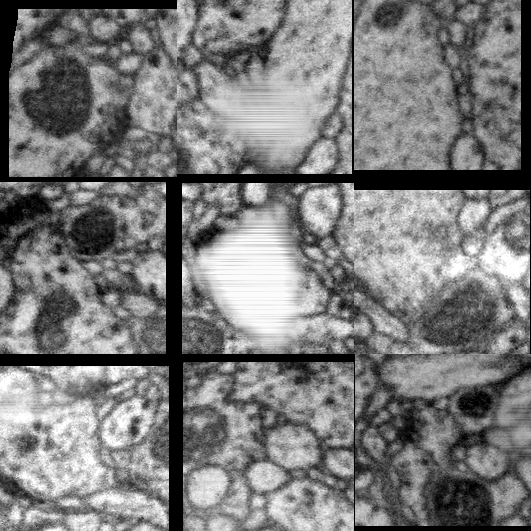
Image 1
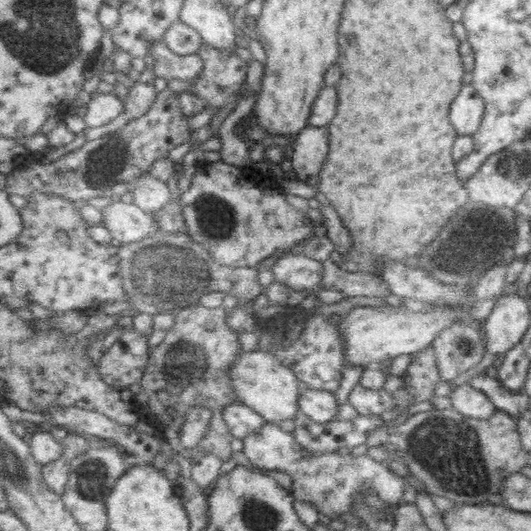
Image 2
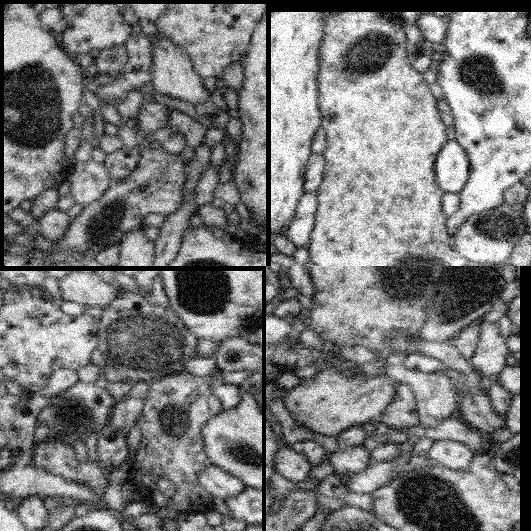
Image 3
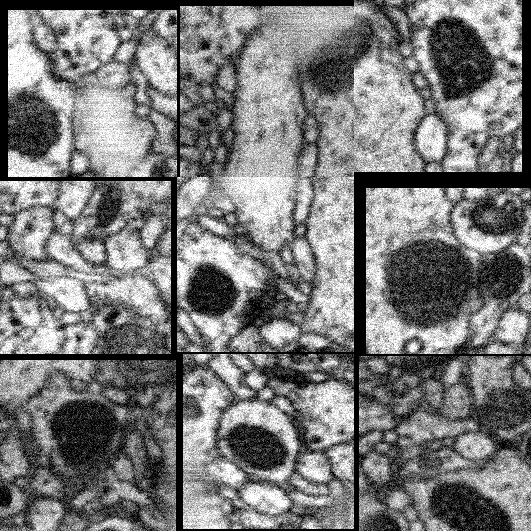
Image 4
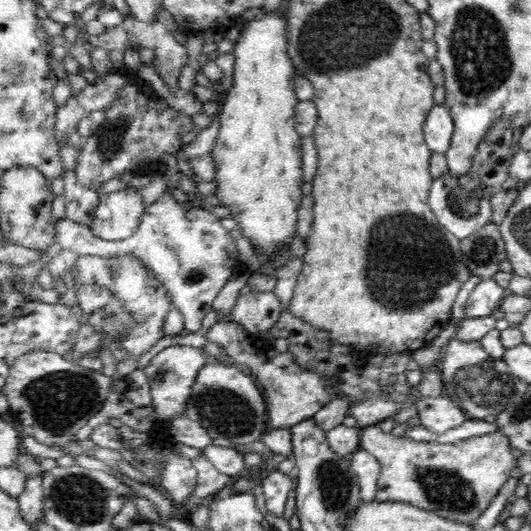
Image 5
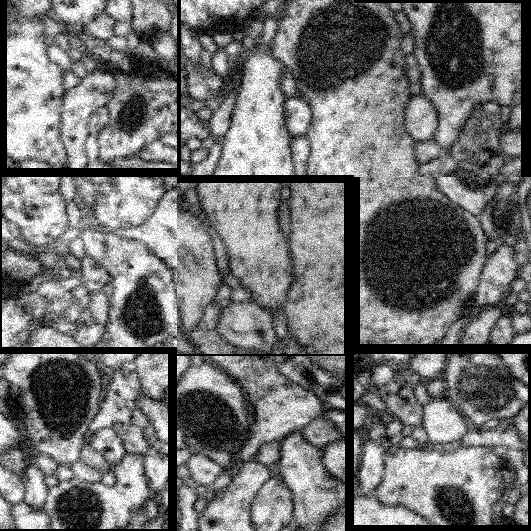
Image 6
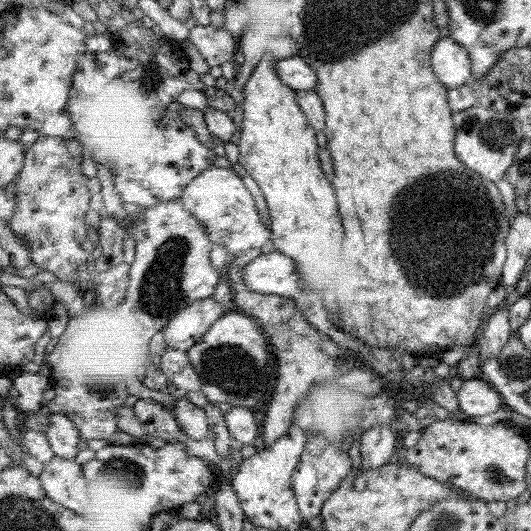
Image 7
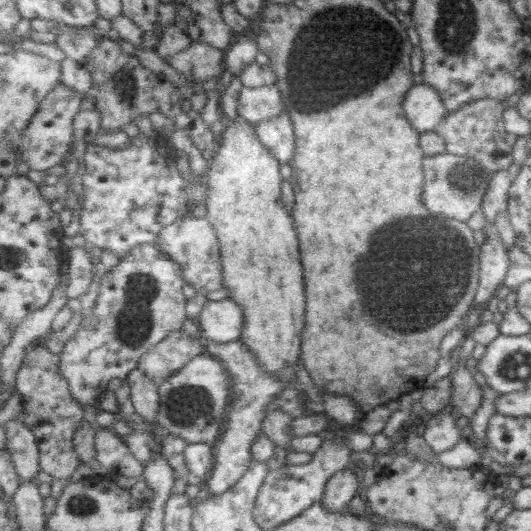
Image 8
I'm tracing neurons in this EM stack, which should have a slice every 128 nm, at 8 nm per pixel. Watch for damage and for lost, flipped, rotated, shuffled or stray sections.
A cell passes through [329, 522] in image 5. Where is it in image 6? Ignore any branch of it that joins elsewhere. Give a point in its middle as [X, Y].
[319, 496]

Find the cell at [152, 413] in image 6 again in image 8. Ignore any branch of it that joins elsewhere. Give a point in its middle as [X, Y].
[146, 397]

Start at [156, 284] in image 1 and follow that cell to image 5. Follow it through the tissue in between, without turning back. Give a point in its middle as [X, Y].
[118, 216]

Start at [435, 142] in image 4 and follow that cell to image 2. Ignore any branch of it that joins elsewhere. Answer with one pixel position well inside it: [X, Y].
[469, 111]

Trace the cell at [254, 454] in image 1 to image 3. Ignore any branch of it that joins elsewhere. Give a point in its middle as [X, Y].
[172, 447]

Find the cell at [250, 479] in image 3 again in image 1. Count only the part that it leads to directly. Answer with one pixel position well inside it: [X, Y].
[293, 446]

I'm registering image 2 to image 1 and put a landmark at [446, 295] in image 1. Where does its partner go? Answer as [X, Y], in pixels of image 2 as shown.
[438, 226]

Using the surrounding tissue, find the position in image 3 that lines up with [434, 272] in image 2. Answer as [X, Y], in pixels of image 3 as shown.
[414, 324]

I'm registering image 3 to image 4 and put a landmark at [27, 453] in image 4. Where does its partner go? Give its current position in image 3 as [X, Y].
[12, 440]

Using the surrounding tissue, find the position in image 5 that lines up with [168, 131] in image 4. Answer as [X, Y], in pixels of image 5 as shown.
[155, 84]

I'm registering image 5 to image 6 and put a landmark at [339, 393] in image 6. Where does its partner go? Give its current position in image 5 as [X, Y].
[337, 386]

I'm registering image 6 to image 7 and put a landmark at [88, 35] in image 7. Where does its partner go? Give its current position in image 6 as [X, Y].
[68, 63]

